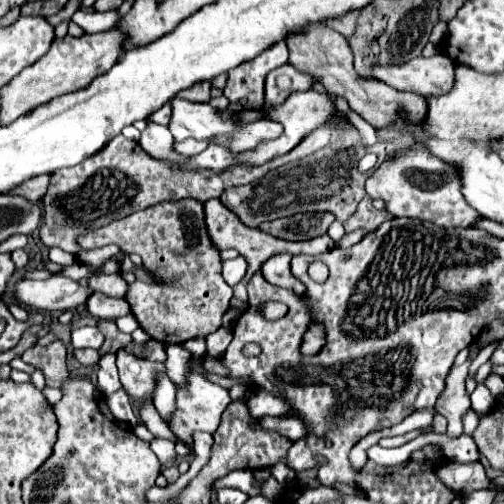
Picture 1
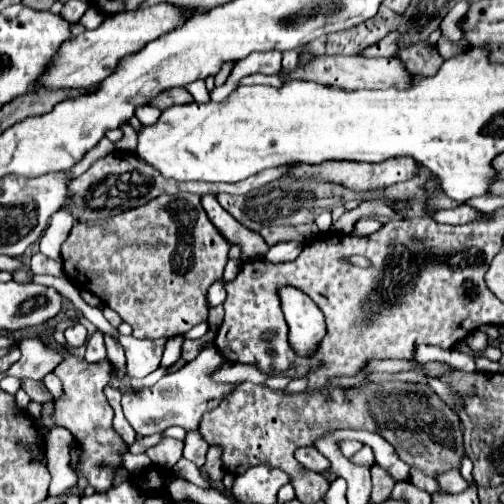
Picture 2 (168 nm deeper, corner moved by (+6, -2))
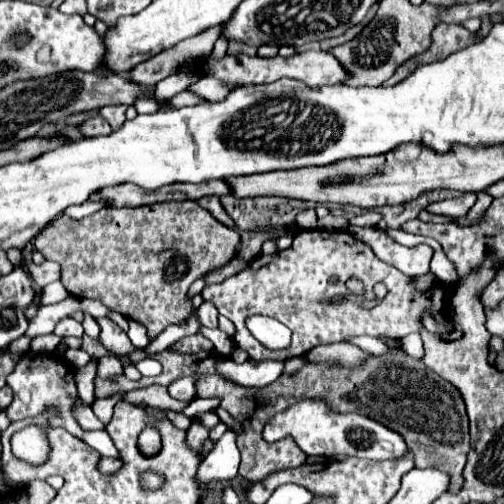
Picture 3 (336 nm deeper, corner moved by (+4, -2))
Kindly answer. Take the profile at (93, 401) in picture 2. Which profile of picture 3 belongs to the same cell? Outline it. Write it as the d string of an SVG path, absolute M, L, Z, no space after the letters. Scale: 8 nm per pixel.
M106 354L106 356L100 356L100 358L98 358L98 372L96 372L96 376L98 376L98 378L112 380L112 378L122 376L122 374L124 374L122 362L120 362L116 356Z

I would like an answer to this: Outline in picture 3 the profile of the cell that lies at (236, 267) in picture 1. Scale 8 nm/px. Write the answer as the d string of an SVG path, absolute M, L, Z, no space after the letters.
M202 302L202 306L198 308L198 320L202 326L208 326L208 328L218 326L218 310L214 308L212 302Z

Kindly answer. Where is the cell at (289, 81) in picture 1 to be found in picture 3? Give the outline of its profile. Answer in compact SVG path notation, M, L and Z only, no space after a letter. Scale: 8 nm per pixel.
M208 74L208 76L202 76L190 90L204 96L210 102L218 102L218 100L224 100L234 88L230 88L226 82Z

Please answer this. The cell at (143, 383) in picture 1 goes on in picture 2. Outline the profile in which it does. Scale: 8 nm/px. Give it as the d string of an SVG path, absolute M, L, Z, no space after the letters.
M104 334L104 336L106 336L108 360L116 368L116 376L124 378L124 374L126 374L126 368L124 368L124 348L120 348L120 342L116 340L116 336L110 336L110 334Z

